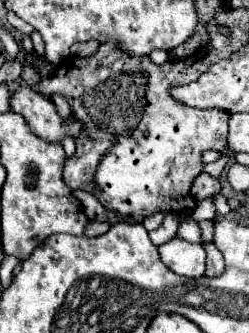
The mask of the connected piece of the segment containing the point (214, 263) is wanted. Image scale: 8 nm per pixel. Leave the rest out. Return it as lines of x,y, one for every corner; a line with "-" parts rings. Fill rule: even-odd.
203,244
207,252
207,272
205,276
219,276
223,272
223,254
213,244

